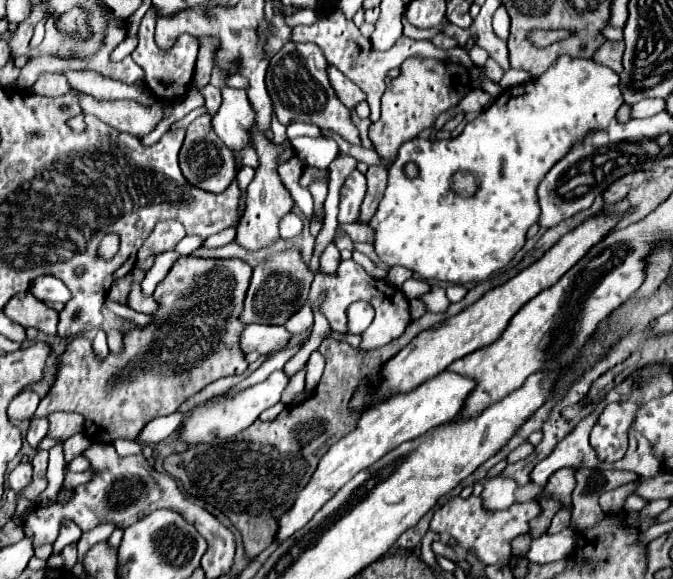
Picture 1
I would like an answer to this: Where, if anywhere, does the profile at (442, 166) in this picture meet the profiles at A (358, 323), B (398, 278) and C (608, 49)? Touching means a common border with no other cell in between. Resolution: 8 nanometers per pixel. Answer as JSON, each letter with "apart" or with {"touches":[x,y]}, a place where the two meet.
{"A":"apart","B":{"touches":[403,266]},"C":{"touches":[606,65]}}

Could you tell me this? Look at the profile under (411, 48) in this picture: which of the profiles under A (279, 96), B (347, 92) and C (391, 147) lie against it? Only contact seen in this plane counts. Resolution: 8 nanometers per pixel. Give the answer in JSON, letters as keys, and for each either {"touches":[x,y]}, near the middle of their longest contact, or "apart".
{"A":{"touches":[317,46]},"B":{"touches":[349,79]},"C":{"touches":[436,58]}}

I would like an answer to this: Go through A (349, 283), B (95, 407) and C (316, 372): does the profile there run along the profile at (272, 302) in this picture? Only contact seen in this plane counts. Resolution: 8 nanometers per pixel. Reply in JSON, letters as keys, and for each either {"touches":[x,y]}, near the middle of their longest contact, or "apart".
{"A":{"touches":[309,288]},"B":{"touches":[244,298]},"C":"apart"}

